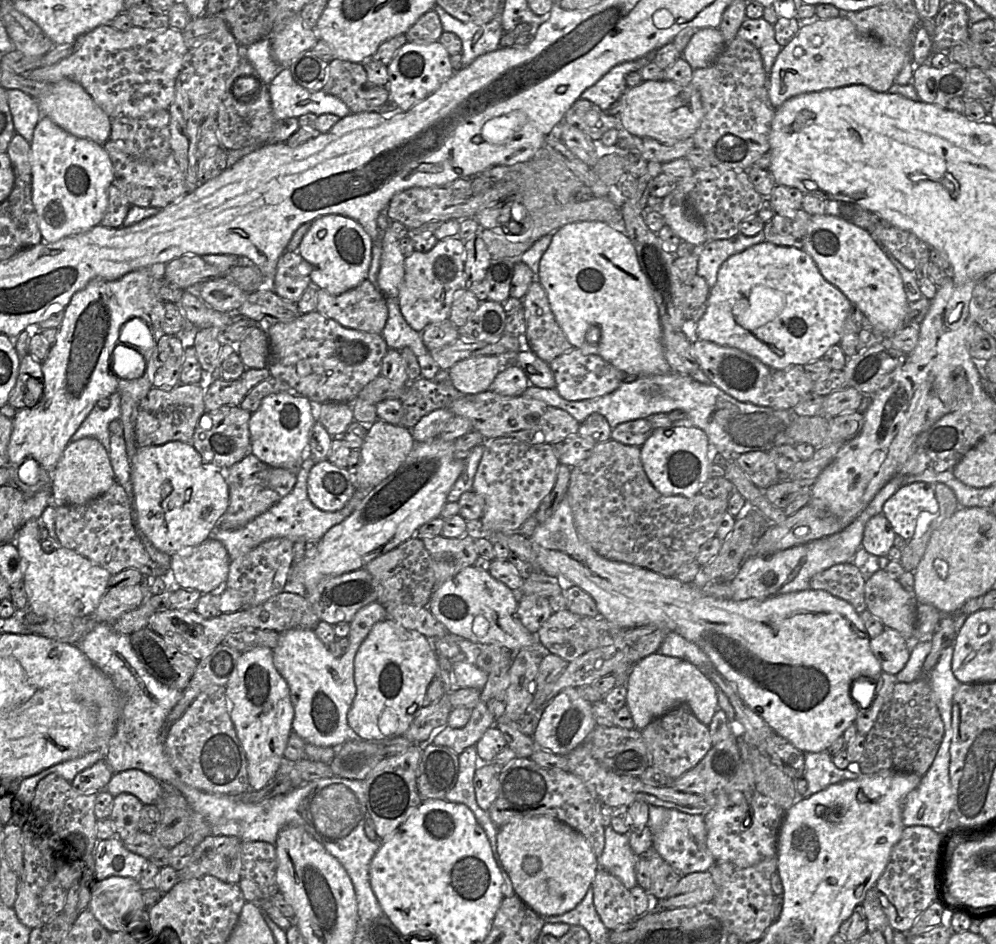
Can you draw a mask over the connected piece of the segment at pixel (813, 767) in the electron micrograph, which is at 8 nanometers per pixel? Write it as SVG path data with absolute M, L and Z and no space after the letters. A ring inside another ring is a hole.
M826 751L805 753L805 768L803 778L808 783L806 792L799 798L808 798L825 789L829 785L854 780L862 776L858 763L850 763L847 768L839 769Z

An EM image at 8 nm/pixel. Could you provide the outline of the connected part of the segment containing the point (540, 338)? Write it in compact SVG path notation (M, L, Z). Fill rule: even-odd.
M534 281L530 285L523 298L523 306L527 322L527 344L538 357L551 363L574 348L558 324L546 291L539 282Z

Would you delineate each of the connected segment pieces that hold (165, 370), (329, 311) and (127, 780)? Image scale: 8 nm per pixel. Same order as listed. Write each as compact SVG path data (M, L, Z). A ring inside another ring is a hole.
M163 334L156 348L146 362L145 372L153 387L170 390L180 383L181 367L184 361L182 342L175 335Z
M366 279L357 287L339 295L331 295L325 290L316 290L316 311L338 322L341 326L362 332L381 334L388 318L387 300L384 294Z
M127 769L113 774L106 791L113 796L130 793L137 796L144 805L148 805L156 804L162 796L162 785L143 770Z

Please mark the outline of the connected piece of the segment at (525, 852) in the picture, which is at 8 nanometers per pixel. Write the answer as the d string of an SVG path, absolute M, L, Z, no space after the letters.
M551 817L512 819L498 830L497 851L515 895L542 917L560 916L573 910L600 869L587 839Z

